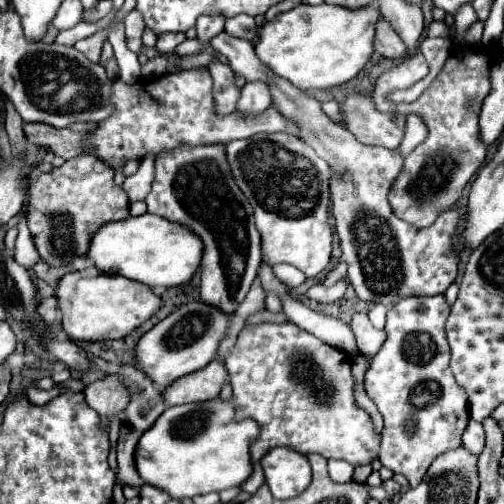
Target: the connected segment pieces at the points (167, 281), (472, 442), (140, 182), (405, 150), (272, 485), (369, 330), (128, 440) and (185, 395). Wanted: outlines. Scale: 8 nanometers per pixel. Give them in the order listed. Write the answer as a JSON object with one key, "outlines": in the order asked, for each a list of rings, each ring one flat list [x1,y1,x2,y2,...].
{"outlines":[[[143,214,121,222,111,222,109,226,97,230,87,256,93,258,97,268,107,274,121,274,125,278,145,282,147,286,171,288,187,284,199,270,203,242,183,224,169,222,161,216]],[[473,420,469,422,469,426,463,434,463,446,475,456,479,456,483,452,483,448,485,448,485,430,483,430,481,424,477,424]],[[145,158,145,162,141,162,139,170,123,182,123,190,127,192,129,202,145,200,145,196,151,190,151,182,153,182,153,160]],[[407,116,407,130,405,130,405,138,403,142,399,144,397,150,401,150,399,154,405,158,411,150,417,148,417,144,421,144,425,140,425,122,421,122,421,118,415,118,415,116]],[[271,448,261,458,265,484,277,500,299,496,311,482,311,466,303,454,291,448]],[[365,312,353,314,349,326,357,338,357,346,361,352,365,352,365,354,377,354,379,352,379,348,385,342,385,330,373,328,373,324,369,322]],[[137,432,127,434,119,446,117,446,117,472,115,472,115,482,125,488,125,486,143,486,141,478,137,478,137,470,133,470,133,450,137,446]],[[215,358,205,368,173,382,173,386,169,386,169,390,163,392,163,398,169,406,207,402,219,396,225,382,227,382,227,368,223,362]]]}

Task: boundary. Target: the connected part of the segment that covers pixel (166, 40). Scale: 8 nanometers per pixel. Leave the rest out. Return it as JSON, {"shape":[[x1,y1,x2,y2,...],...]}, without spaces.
{"shape":[[161,34,157,40,157,50,163,54,173,54,175,48,185,40,187,40,185,34]]}

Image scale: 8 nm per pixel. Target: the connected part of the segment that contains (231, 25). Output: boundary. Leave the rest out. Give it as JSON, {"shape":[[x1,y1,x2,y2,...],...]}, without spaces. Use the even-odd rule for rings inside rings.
{"shape":[[237,14,233,18,227,18,225,22,225,32,233,34,235,38,245,38,245,40,253,40,257,34,257,24,255,18,249,14]]}

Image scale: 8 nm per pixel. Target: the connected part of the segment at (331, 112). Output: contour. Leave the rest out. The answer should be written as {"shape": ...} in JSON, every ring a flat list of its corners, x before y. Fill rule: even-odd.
{"shape":[[331,100,322,103,323,111,331,118,331,120,337,124,342,123,342,116,339,111,339,104,338,102]]}

